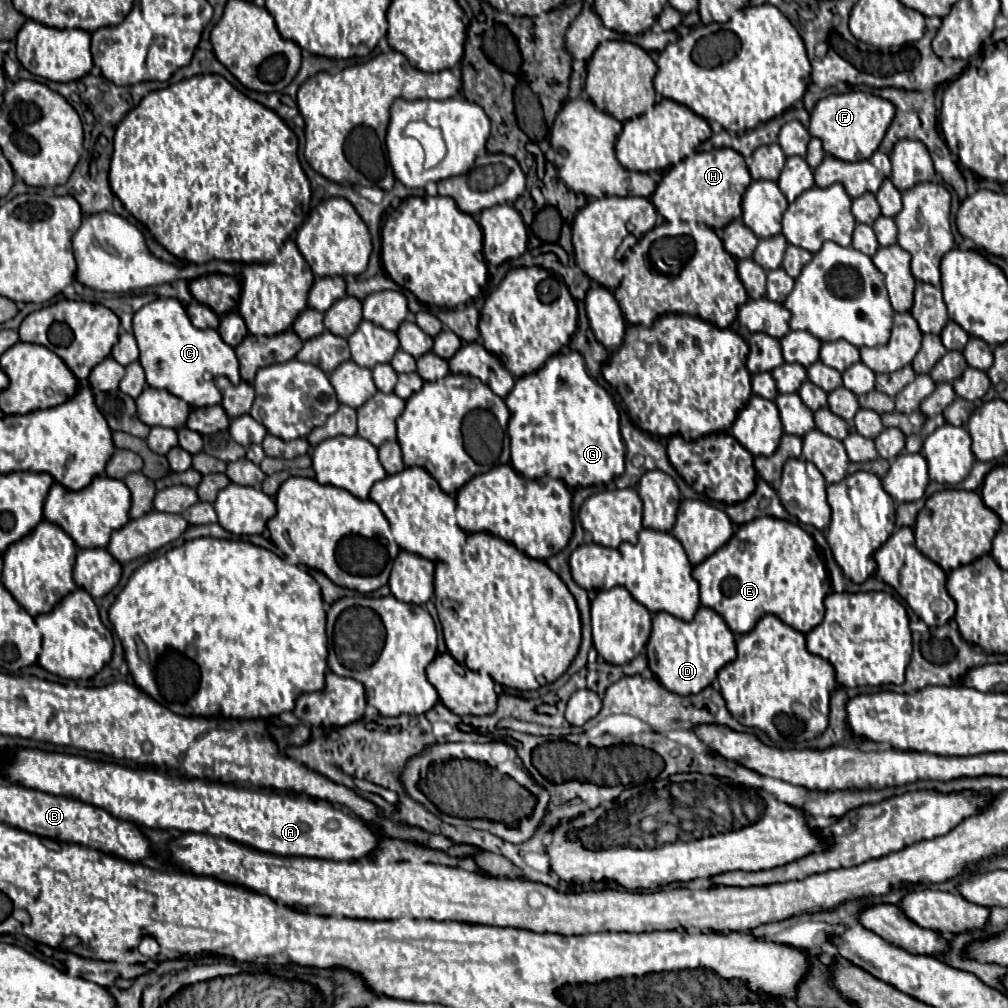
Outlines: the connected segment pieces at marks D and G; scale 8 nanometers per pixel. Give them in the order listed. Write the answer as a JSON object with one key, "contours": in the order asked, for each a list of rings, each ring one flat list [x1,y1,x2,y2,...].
{"contours":[[[698,608,694,620,684,622,666,612,658,612,652,618,652,636,646,644,648,666,656,680,674,694,690,696,710,686,718,670,736,658,734,634,724,626,724,620,714,610]],[[578,352,550,358,538,372,518,378,506,396,510,410,510,464,520,476,540,480,552,476,564,484,608,484,624,472,626,446,620,434,618,410,610,394,590,378]]]}

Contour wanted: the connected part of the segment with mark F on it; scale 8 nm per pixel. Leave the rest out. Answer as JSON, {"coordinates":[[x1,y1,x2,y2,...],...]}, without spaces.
{"coordinates":[[848,92,848,94,832,94,814,106,810,114,810,126,808,132,822,142,822,148,826,154,846,160,846,162,858,162,868,160,880,146,896,108,874,94,868,92]]}

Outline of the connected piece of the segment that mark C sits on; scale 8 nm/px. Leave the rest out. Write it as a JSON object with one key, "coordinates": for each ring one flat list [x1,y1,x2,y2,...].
{"coordinates":[[158,298,142,306,132,318,132,328,148,386,168,390,192,408,220,404,220,390,216,386,218,376,226,376,234,386,242,380,234,348,228,346,216,330,192,326,184,306,176,298]]}

